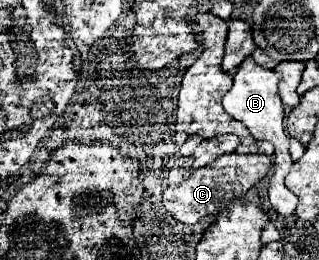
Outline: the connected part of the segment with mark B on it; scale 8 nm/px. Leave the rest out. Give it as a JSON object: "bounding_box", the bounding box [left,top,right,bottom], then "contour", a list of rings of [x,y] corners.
{"bounding_box":[223,56,297,216],"contour":[[[249,56],[237,68],[237,74],[233,76],[233,88],[223,96],[223,108],[229,116],[243,122],[255,140],[273,142],[273,146],[275,146],[275,164],[273,164],[275,172],[271,176],[271,184],[269,184],[269,200],[271,200],[271,206],[279,214],[291,216],[291,214],[295,214],[295,208],[297,208],[297,196],[283,182],[287,172],[293,166],[293,160],[289,156],[289,136],[287,136],[285,126],[283,126],[285,110],[283,110],[283,102],[277,94],[277,84],[279,84],[279,72],[259,66],[253,60],[253,56]]]}

